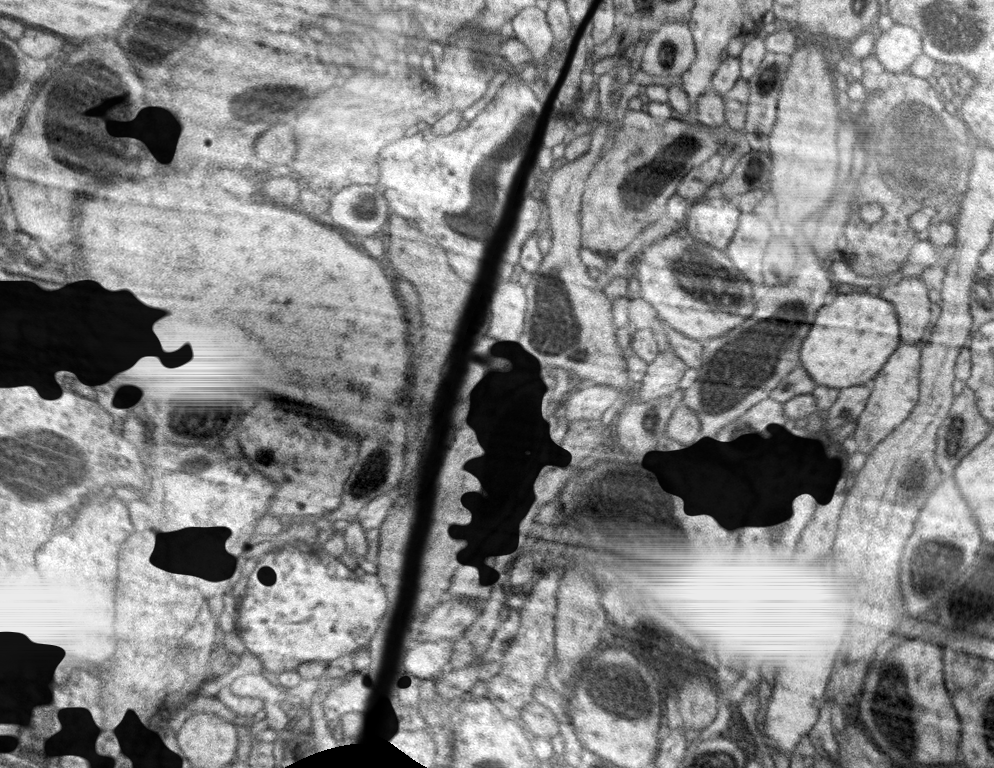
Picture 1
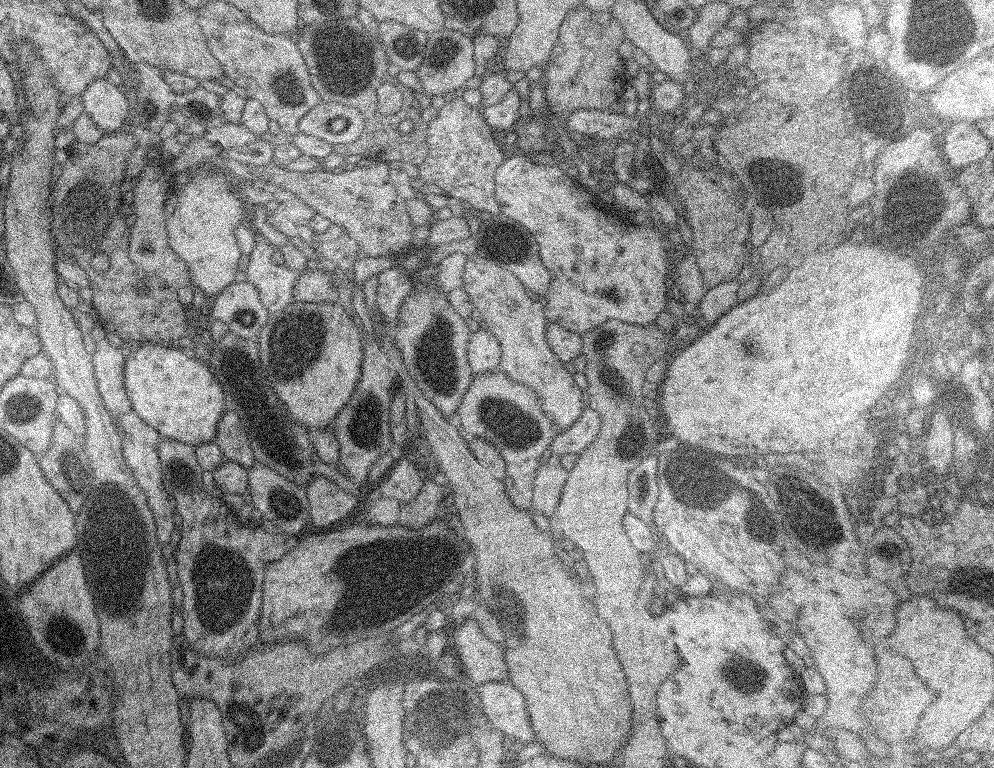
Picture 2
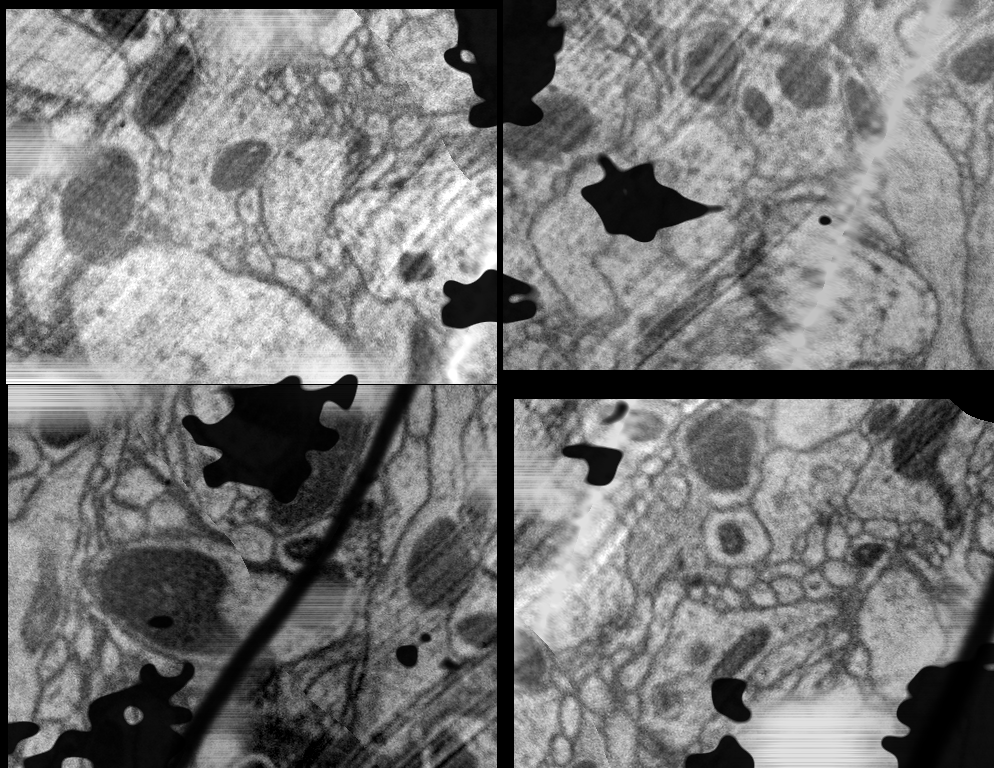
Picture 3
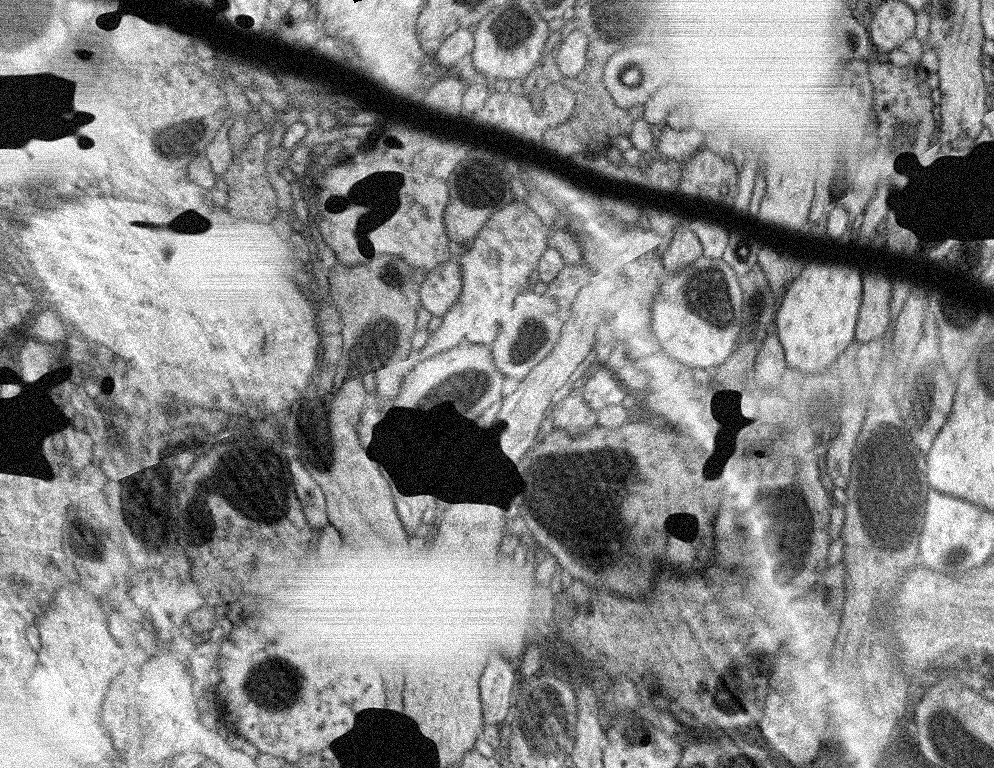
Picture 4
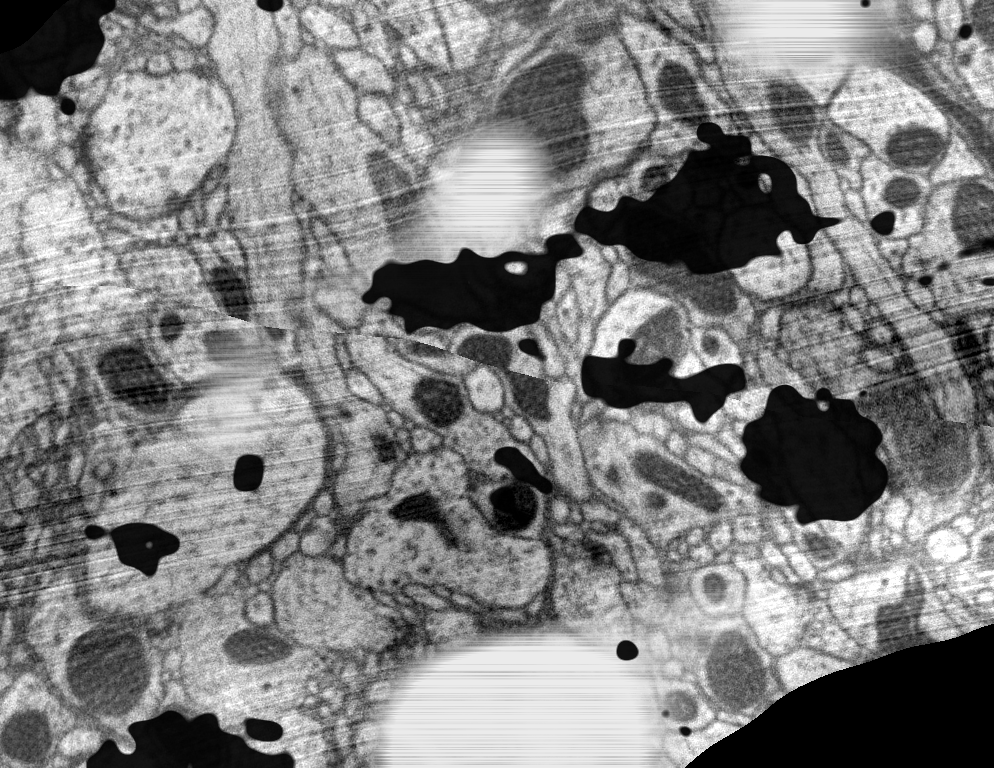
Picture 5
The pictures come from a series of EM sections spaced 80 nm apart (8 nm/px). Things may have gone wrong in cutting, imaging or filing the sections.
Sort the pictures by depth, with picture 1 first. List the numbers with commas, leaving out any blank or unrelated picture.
1, 5, 3, 2, 4

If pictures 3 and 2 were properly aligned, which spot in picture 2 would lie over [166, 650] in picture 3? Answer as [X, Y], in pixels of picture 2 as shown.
[375, 634]

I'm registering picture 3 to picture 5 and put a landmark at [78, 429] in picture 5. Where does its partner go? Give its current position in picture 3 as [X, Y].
[648, 28]

